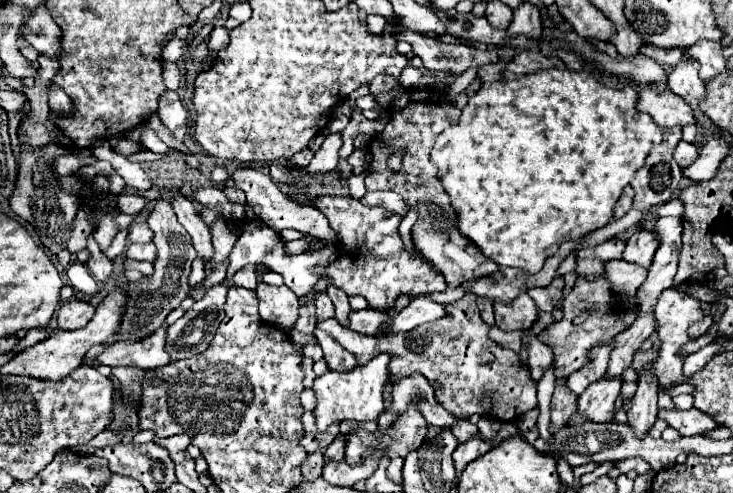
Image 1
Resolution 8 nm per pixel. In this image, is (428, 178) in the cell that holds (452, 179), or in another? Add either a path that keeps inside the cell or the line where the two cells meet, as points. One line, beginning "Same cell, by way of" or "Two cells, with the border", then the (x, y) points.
Two cells, with the border (436, 139), (432, 146), (430, 160), (434, 166), (438, 167), (438, 176), (446, 192), (450, 195), (454, 210), (458, 213), (458, 219)

